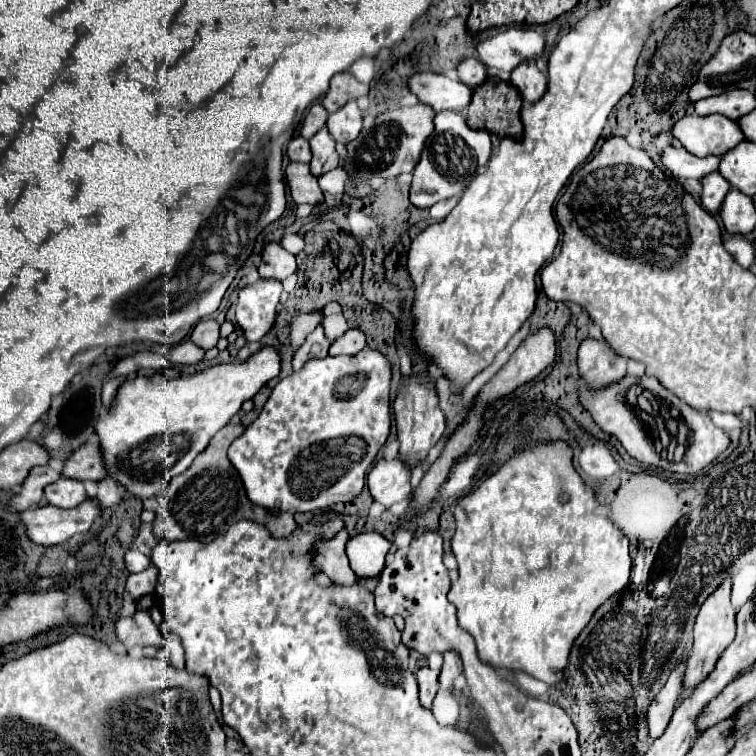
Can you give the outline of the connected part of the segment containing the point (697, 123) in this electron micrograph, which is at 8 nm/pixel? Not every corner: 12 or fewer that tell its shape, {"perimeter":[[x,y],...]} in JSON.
{"perimeter":[[720,115],[682,117],[672,137],[696,157],[722,155],[744,139]]}

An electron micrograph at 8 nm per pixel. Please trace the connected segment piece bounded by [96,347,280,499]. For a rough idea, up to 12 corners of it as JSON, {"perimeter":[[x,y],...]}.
{"perimeter":[[280,353],[120,385],[108,475],[154,497],[268,381]]}

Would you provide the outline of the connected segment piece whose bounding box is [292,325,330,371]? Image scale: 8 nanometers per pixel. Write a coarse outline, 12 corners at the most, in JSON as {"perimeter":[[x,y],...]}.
{"perimeter":[[318,325],[294,353],[294,371],[328,355],[330,341]]}

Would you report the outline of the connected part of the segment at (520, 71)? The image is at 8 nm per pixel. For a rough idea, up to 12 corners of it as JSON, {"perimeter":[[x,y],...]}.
{"perimeter":[[522,61],[510,77],[522,99],[536,103],[548,89],[534,61]]}

